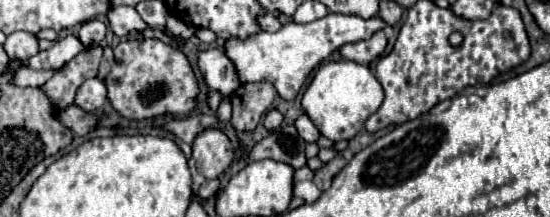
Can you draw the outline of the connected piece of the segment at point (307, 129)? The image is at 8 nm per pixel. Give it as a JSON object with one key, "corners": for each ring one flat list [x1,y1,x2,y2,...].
{"corners":[[301,115,301,117,295,121,295,127,297,127,299,135,301,135,307,143,313,143,313,141,317,141,317,139,321,137,319,129,313,125,313,121,311,121,307,115]]}

